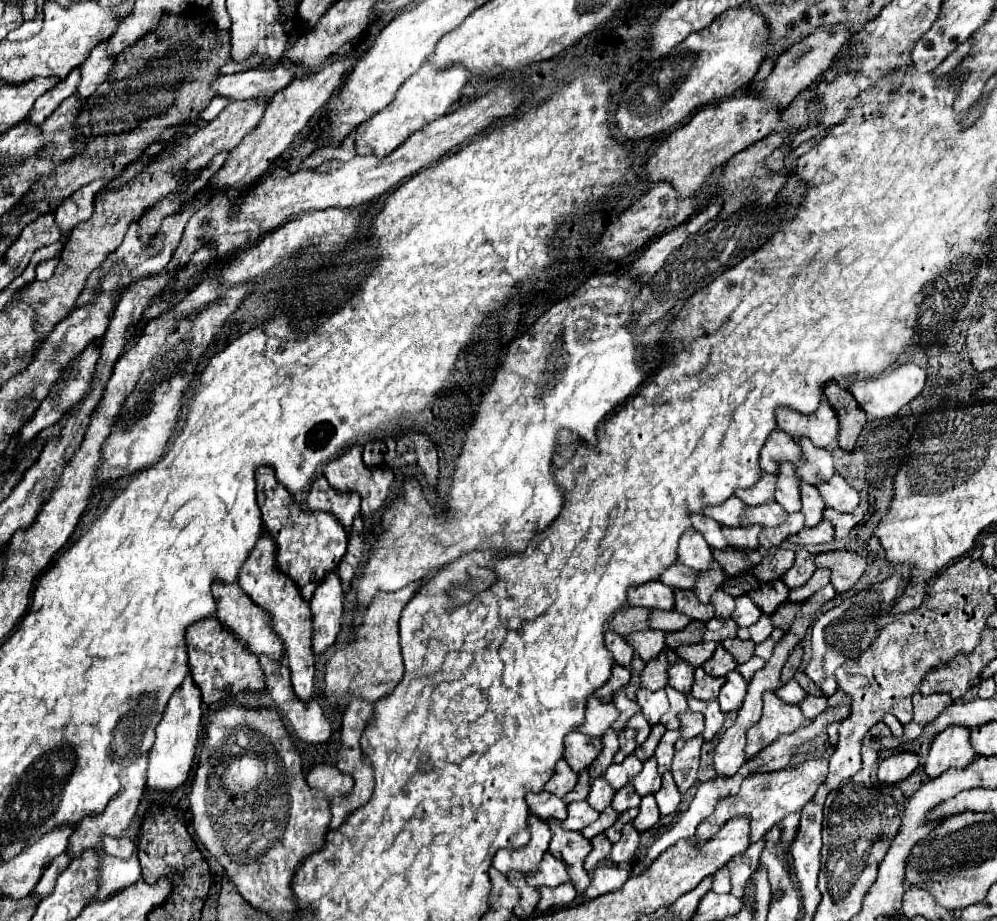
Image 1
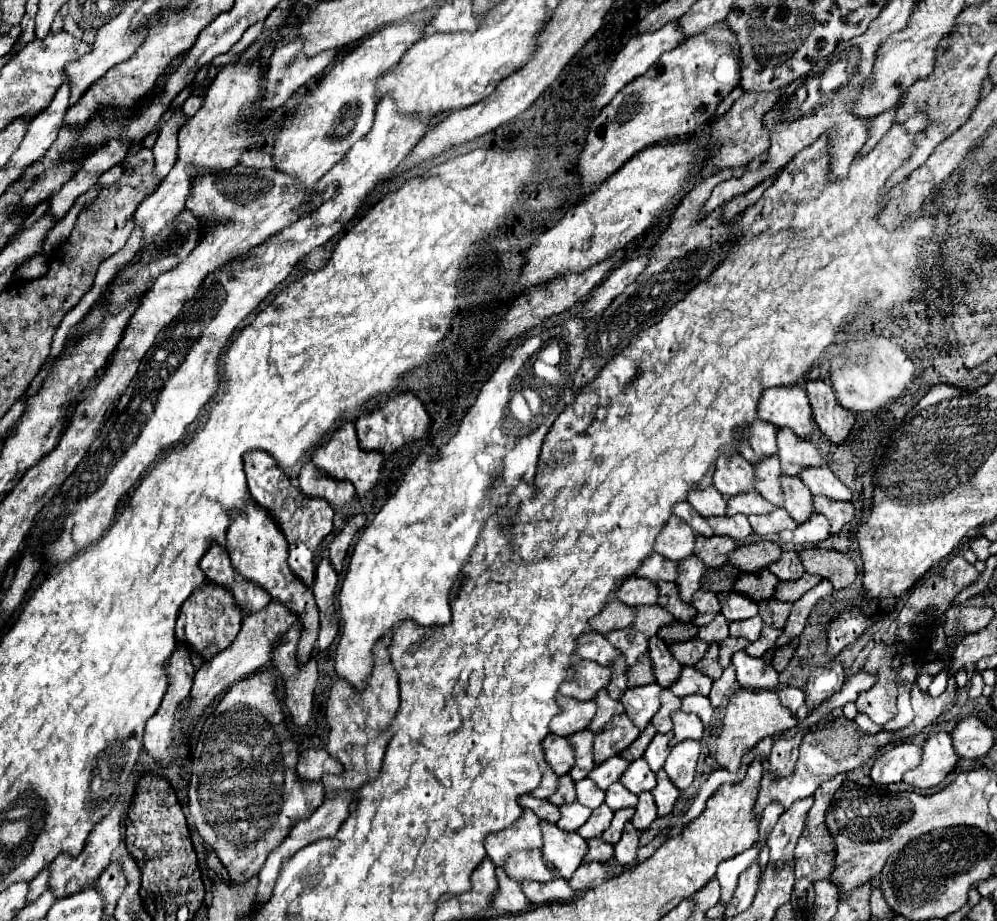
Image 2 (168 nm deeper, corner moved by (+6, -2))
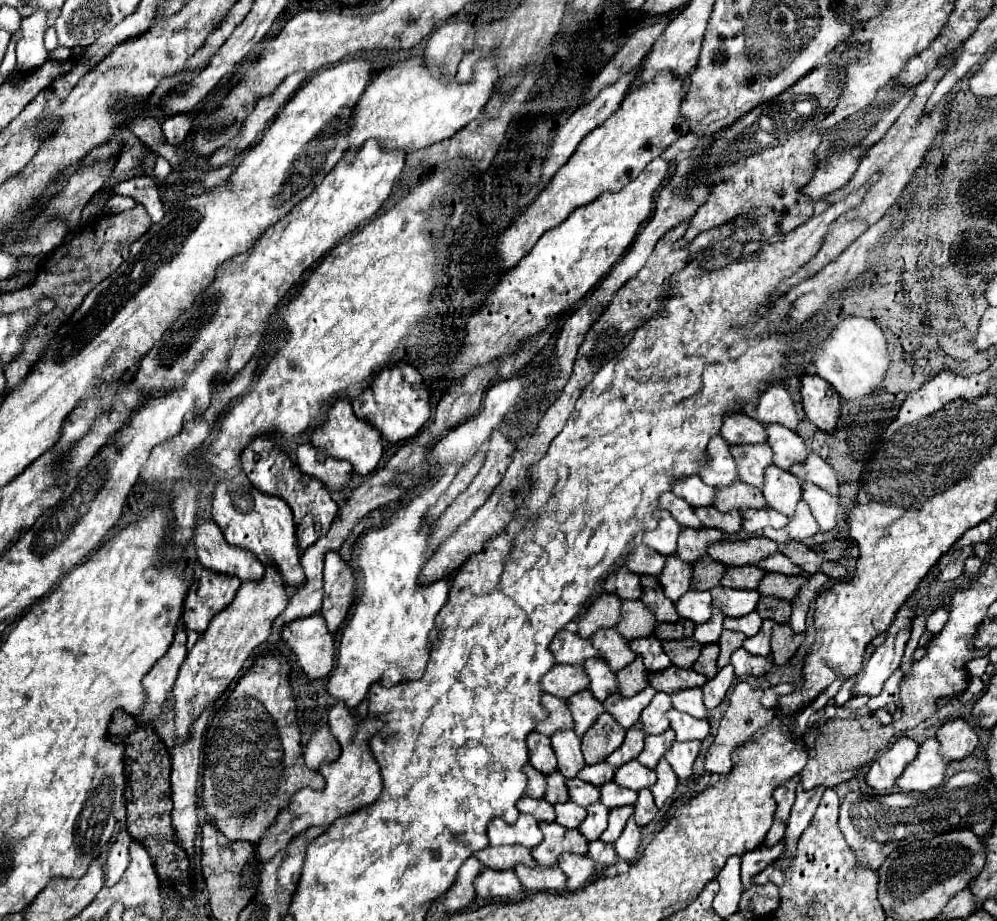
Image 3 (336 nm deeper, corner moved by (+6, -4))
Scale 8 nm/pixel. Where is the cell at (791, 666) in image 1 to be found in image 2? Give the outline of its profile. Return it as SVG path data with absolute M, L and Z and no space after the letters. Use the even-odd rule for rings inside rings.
M793 639L791 643L787 643L787 645L783 645L783 647L779 647L777 651L775 651L775 655L773 655L773 669L777 671L777 673L781 673L785 667L787 667L787 663L789 663L789 659L793 657L793 653L795 653L795 649L797 649L797 639Z

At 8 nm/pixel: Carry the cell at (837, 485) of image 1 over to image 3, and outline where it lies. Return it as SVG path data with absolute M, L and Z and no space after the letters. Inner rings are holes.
M809 453L803 463L793 465L789 471L801 481L811 481L833 495L839 493L839 485L837 485L837 477L835 477L833 467L829 463L825 463L817 453Z

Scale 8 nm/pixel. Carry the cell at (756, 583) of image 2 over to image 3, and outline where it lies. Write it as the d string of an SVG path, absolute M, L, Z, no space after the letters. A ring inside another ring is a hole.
M729 567L721 581L721 585L735 589L757 589L757 583L759 579L755 579L753 571L747 567Z

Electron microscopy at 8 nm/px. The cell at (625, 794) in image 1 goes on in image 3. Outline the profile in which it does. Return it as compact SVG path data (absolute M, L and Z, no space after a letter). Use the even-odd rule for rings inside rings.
M609 781L607 785L601 785L599 791L601 791L601 803L607 805L609 809L621 807L621 805L633 805L637 801L637 793L635 791L623 789L615 781Z

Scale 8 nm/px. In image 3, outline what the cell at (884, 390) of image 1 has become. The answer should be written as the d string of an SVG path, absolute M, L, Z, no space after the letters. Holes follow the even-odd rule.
M845 317L837 323L831 335L815 351L815 369L819 377L829 381L843 399L855 399L869 395L883 383L883 375L889 369L889 353L883 331L875 323L867 323L865 317Z

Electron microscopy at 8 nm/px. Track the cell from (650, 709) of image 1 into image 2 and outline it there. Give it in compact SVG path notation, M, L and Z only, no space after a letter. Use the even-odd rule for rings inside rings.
M653 683L653 685L627 689L625 695L621 697L621 703L627 709L627 715L639 729L645 729L653 719L653 715L659 711L661 707L659 695L661 695L661 687Z

